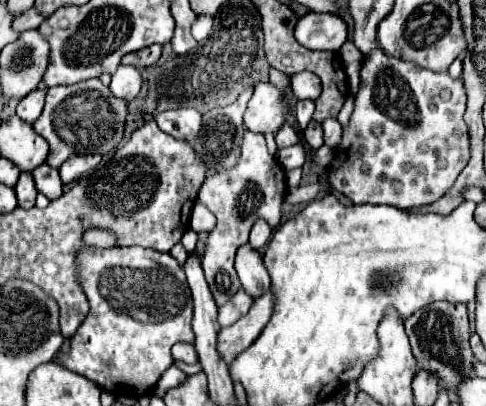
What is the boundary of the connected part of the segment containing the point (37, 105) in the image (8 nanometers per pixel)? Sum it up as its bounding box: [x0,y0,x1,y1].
[17,89,47,123]

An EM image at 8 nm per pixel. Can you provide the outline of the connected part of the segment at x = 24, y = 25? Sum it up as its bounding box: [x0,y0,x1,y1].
[13,7,43,33]

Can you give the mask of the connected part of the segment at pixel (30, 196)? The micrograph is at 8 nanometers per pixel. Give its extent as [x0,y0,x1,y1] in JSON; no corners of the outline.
[15,173,37,209]

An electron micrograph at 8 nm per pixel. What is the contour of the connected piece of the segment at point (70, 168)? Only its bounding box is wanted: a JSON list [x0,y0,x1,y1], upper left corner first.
[59,153,101,183]

